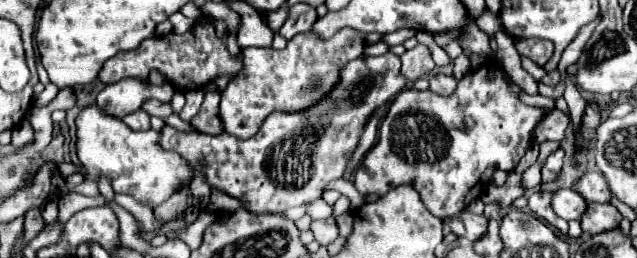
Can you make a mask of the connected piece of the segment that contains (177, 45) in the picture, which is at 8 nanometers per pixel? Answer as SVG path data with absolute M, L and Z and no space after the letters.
M200 17L196 25L186 31L184 35L164 35L164 37L152 37L140 43L140 47L132 51L122 51L120 55L114 55L108 59L98 75L102 83L116 83L124 77L148 77L152 69L158 69L168 77L174 89L198 89L210 81L214 81L220 75L236 75L240 71L240 59L232 59L228 49L226 49L226 39L228 39L228 29L226 23L220 19L210 19L210 17Z

